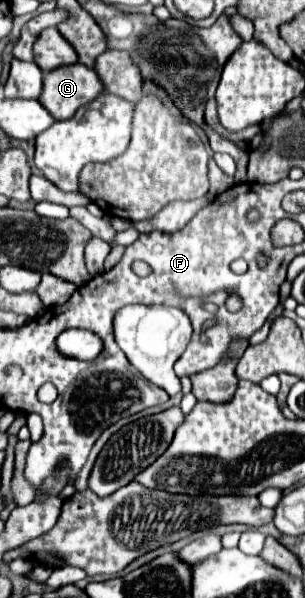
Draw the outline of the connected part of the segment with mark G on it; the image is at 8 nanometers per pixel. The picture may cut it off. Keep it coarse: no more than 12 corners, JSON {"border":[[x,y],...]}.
{"border":[[84,64],[44,76],[40,102],[56,120],[104,94]]}

